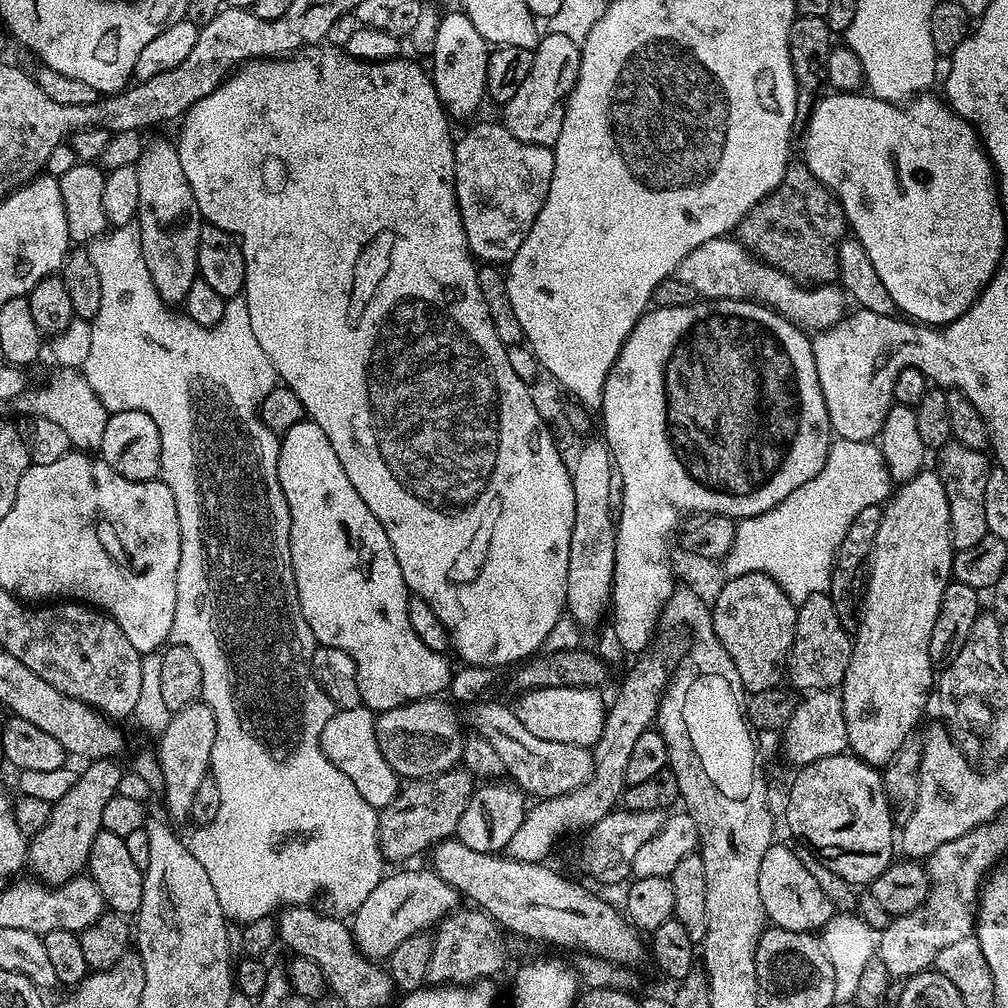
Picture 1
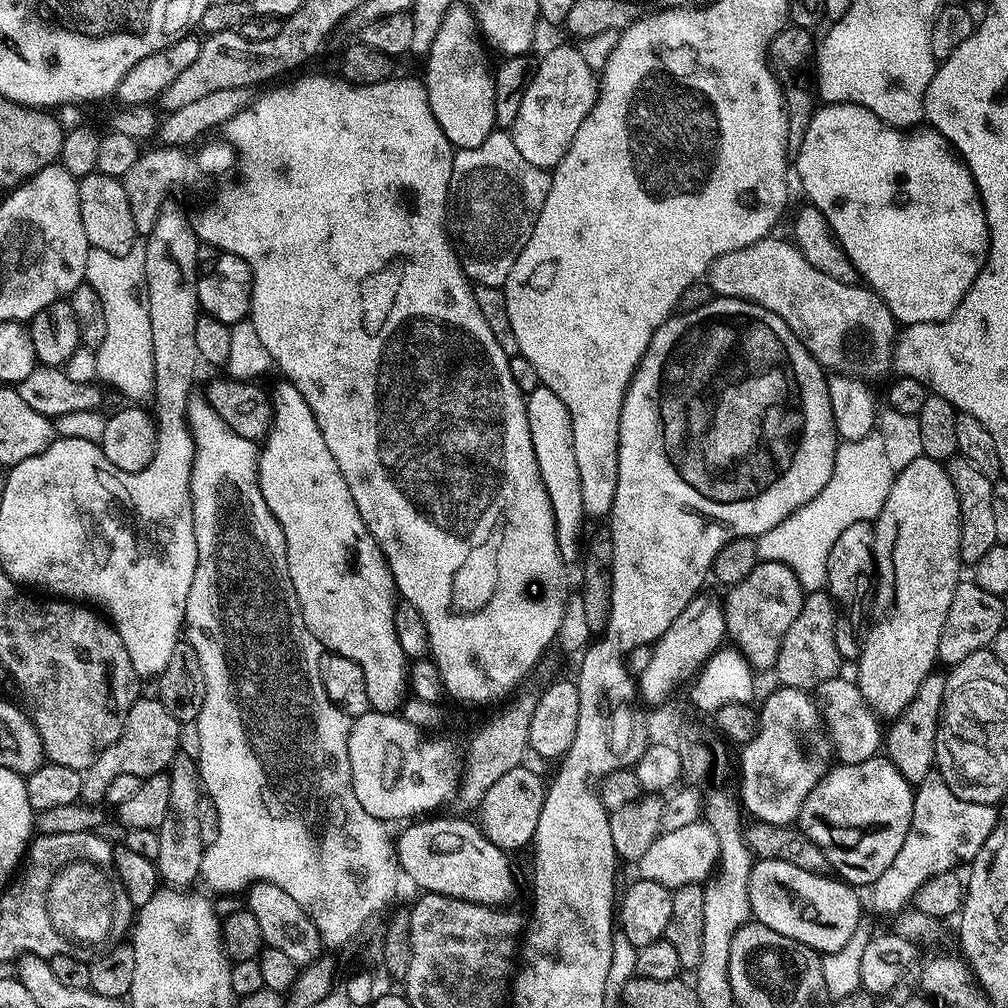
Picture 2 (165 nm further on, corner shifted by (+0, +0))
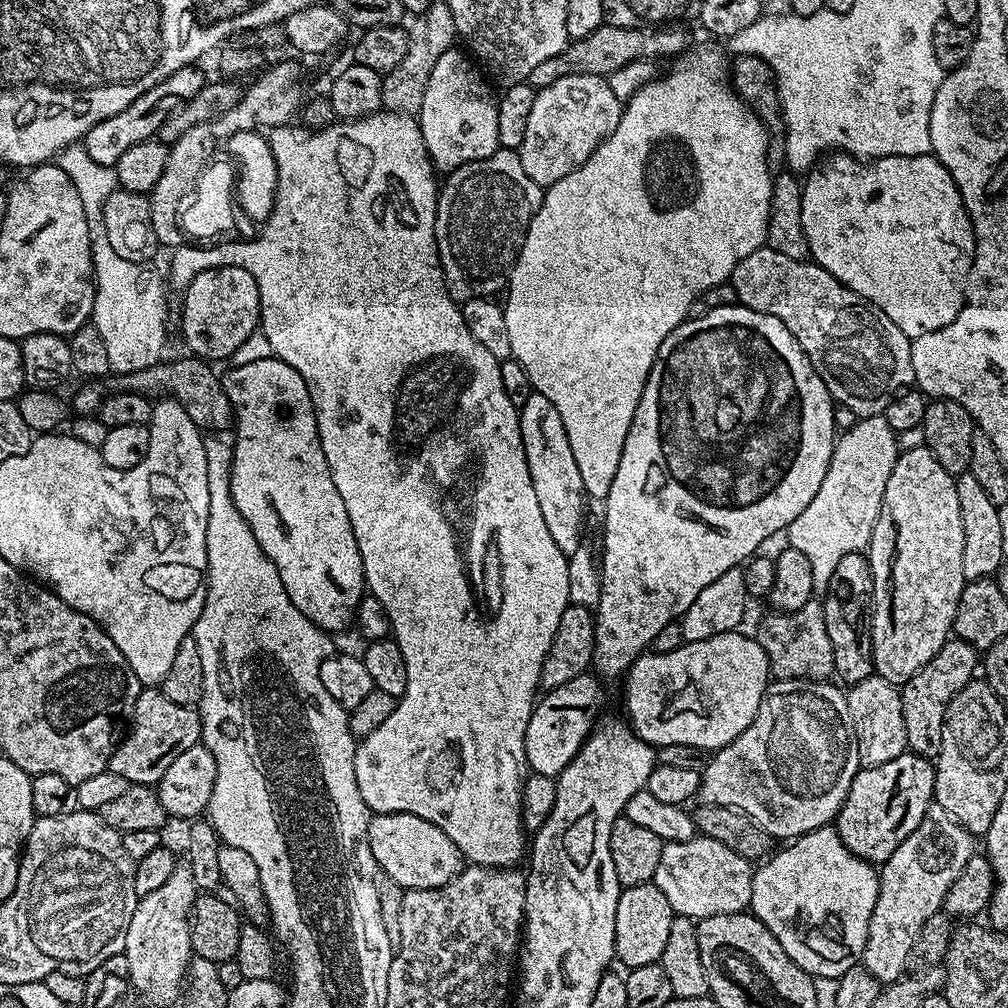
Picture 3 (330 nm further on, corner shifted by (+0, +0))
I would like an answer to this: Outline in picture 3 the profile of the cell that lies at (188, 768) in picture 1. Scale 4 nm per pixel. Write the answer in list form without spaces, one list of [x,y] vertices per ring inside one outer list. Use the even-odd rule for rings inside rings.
[[[177,863],[174,874],[158,890],[139,897],[130,930],[126,930],[123,956],[128,959],[131,987],[148,1004],[172,1004],[181,999],[188,962],[192,959],[192,908],[198,889],[187,863]]]

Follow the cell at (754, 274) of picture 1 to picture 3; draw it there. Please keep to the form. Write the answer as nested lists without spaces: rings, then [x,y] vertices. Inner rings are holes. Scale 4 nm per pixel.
[[[762,247],[754,254],[746,254],[738,266],[734,266],[730,283],[736,291],[737,301],[745,304],[750,310],[770,314],[798,338],[798,346],[810,358],[814,370],[826,382],[826,390],[839,407],[848,408],[858,418],[879,416],[895,396],[899,396],[915,381],[914,366],[910,362],[910,350],[913,341],[909,340],[882,310],[863,300],[854,290],[842,286],[834,274],[822,270],[811,259],[795,260],[786,258],[778,250]]]

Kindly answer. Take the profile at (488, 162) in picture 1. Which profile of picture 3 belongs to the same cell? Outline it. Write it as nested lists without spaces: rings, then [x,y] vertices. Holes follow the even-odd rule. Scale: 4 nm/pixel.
[[[501,147],[490,154],[490,158],[455,168],[447,173],[445,180],[448,181],[439,185],[436,198],[436,245],[448,292],[457,302],[479,296],[495,297],[495,292],[507,285],[512,264],[524,245],[530,222],[544,201],[545,189],[534,182],[526,170],[522,170],[519,151]]]

